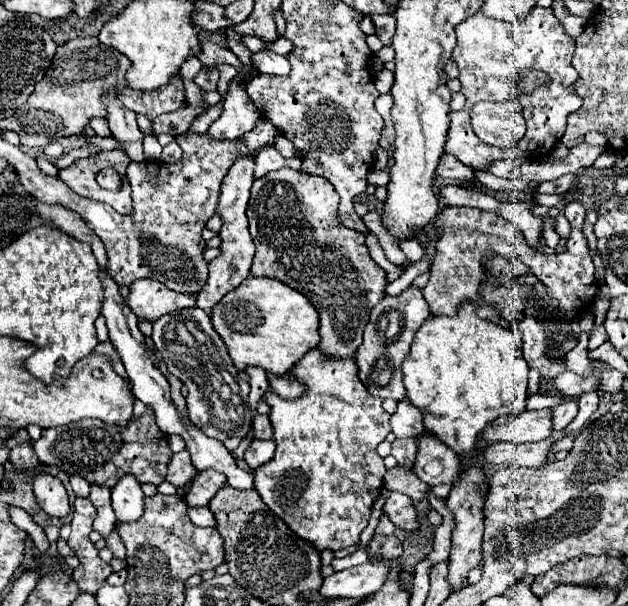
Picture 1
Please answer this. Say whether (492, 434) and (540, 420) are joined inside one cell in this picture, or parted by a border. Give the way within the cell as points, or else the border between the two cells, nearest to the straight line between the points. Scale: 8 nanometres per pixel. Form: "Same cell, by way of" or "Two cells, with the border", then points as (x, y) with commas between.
Same cell, by way of (517, 429)

